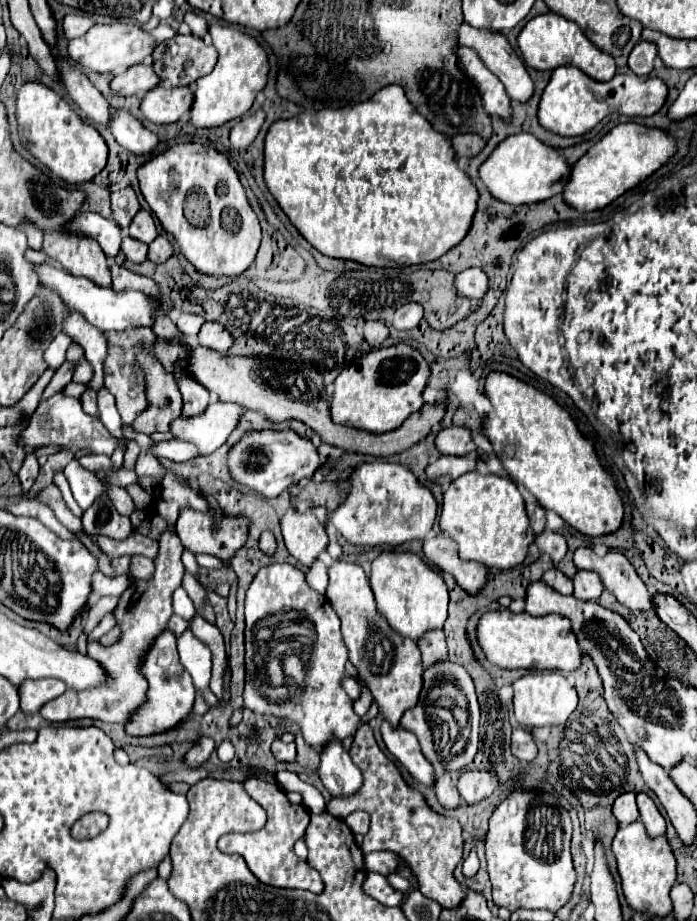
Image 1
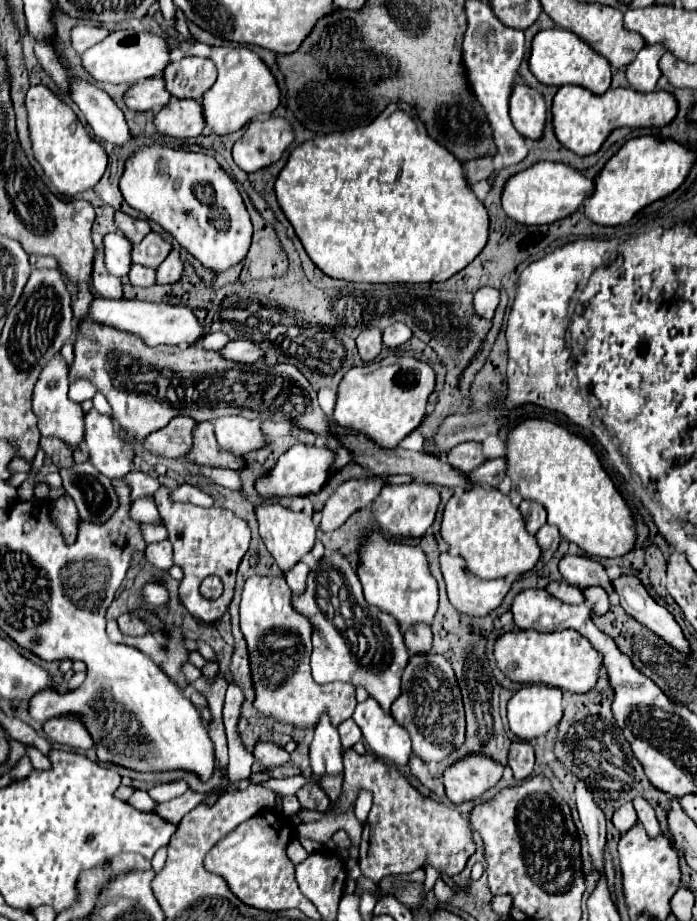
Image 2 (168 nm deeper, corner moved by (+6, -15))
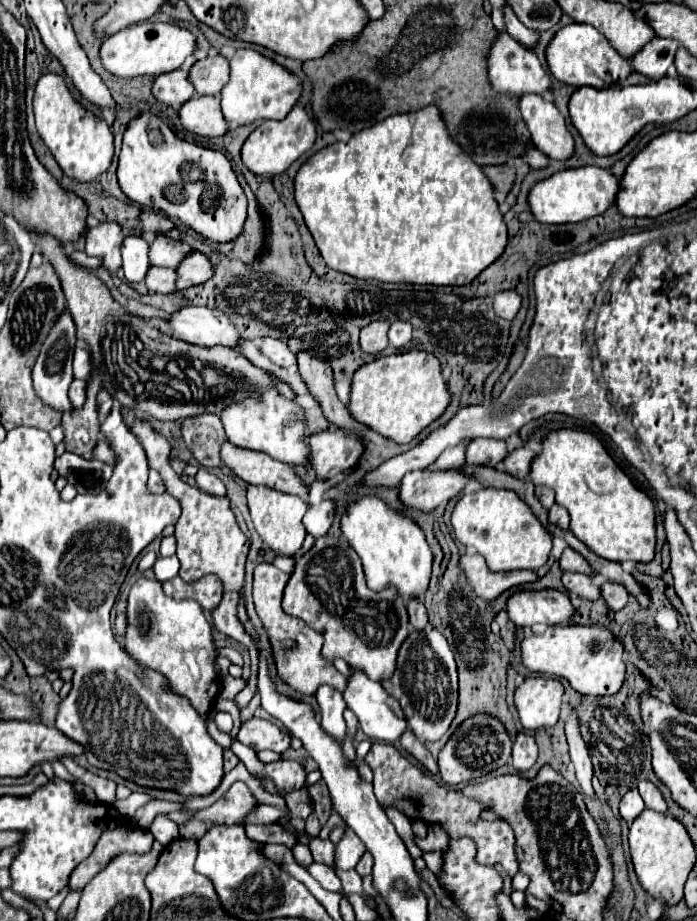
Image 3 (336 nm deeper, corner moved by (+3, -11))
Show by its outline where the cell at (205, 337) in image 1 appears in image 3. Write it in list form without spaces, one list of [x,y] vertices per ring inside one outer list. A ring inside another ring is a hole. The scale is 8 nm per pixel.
[[[264,338],[264,344],[260,348],[272,362],[276,362],[278,366],[294,366],[296,364],[296,354],[290,352],[290,348],[286,346],[286,342],[276,340],[276,338]]]

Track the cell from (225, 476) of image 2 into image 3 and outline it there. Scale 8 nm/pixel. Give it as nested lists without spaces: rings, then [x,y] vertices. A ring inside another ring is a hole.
[[[248,486],[248,506],[256,532],[272,550],[276,550],[282,556],[292,556],[302,546],[306,536],[302,516],[308,510],[308,504],[302,498],[272,490],[268,486]]]

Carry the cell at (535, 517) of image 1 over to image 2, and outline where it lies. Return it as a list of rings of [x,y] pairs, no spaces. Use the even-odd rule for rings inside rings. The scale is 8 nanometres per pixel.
[[[523,500],[519,504],[519,510],[521,510],[521,516],[525,520],[525,526],[527,526],[527,532],[529,534],[537,534],[537,530],[547,522],[547,512],[541,504],[537,502],[531,502],[531,500]]]

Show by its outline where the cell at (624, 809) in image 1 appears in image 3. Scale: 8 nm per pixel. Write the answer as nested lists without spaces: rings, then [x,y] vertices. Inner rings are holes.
[[[632,788],[628,790],[624,796],[622,796],[622,802],[620,802],[620,814],[622,818],[632,824],[632,820],[644,810],[644,800],[642,796],[638,794],[638,788]]]

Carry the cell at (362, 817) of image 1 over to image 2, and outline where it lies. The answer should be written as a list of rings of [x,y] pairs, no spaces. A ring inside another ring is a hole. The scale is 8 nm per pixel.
[[[367,792],[367,794],[359,794],[359,800],[357,800],[357,804],[355,804],[355,816],[357,816],[357,820],[363,824],[365,820],[367,820],[367,812],[369,812],[369,808],[371,808],[371,792]]]

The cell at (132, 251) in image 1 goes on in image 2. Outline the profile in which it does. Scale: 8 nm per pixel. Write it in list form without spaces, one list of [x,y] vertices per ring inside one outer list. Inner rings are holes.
[[[131,264],[131,270],[129,270],[127,278],[133,286],[153,286],[155,284],[155,270],[145,268],[141,264]]]

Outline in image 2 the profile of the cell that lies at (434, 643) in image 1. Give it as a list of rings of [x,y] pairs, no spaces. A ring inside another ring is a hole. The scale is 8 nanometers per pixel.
[[[415,624],[405,632],[405,646],[413,656],[417,652],[431,652],[431,642],[433,642],[433,634],[427,624]]]

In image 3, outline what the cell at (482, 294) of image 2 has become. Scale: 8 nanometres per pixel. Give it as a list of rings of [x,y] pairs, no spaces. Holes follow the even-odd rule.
[[[506,290],[506,292],[498,292],[494,296],[494,310],[500,318],[506,318],[506,320],[514,320],[514,316],[518,314],[520,310],[520,304],[522,304],[522,298],[518,292],[514,290]]]

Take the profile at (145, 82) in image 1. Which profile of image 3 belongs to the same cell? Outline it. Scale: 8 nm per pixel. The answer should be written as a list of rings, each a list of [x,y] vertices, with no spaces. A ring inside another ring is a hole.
[[[188,66],[182,70],[174,70],[174,72],[166,72],[160,74],[154,80],[154,88],[152,94],[166,102],[172,108],[182,106],[186,100],[190,100],[192,94],[196,94],[196,90],[192,88],[192,82],[188,80]]]

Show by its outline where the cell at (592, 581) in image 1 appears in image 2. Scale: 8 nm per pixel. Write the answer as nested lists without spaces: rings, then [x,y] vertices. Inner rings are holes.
[[[599,586],[585,588],[583,596],[585,596],[585,600],[589,602],[589,606],[593,608],[593,612],[597,616],[601,616],[601,614],[605,614],[609,610],[609,598],[607,598],[607,592],[603,588],[599,588]]]

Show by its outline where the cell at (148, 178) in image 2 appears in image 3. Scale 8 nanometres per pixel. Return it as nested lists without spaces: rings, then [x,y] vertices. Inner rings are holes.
[[[140,112],[126,126],[118,160],[122,192],[136,204],[180,218],[186,226],[222,244],[242,232],[246,220],[246,196],[236,180],[228,158],[210,148],[178,138],[168,124],[152,112]],[[182,190],[182,192],[180,192]],[[170,196],[176,196],[170,200]]]

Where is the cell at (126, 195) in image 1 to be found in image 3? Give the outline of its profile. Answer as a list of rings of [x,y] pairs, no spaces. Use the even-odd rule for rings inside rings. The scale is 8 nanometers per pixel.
[[[142,212],[140,222],[142,222],[142,232],[144,232],[142,236],[148,242],[154,240],[154,232],[170,232],[174,228],[174,222],[168,216],[154,214],[154,212]]]

